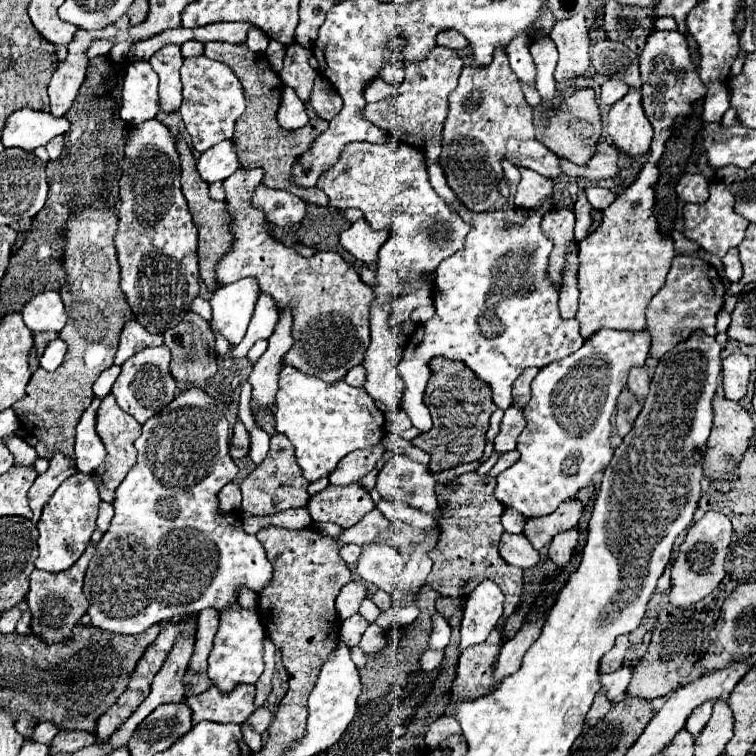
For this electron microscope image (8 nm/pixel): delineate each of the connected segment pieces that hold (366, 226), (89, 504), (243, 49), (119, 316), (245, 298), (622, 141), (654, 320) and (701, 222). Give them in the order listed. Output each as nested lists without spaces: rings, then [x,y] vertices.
[[[360,219],[360,221],[352,223],[350,229],[340,233],[340,243],[358,261],[362,261],[366,265],[374,265],[374,263],[378,263],[378,251],[382,247],[382,243],[390,235],[392,235],[392,227],[374,231],[366,219]]]
[[[76,471],[72,477],[68,477],[50,497],[50,501],[42,509],[42,517],[38,521],[38,549],[40,555],[36,559],[36,569],[58,573],[70,569],[76,559],[84,553],[92,531],[96,529],[96,517],[98,517],[98,491],[96,483],[90,475],[84,475]]]
[[[220,41],[206,43],[206,57],[226,63],[244,87],[246,111],[236,121],[236,133],[232,137],[232,141],[236,145],[238,159],[240,159],[240,167],[242,169],[262,167],[264,169],[262,183],[266,187],[290,191],[296,197],[300,197],[304,203],[328,205],[328,197],[322,189],[318,189],[318,187],[298,187],[298,185],[292,183],[292,163],[294,163],[296,157],[300,157],[304,151],[308,151],[312,147],[314,139],[296,139],[296,135],[290,135],[290,133],[284,135],[284,129],[278,125],[276,111],[280,107],[282,81],[280,81],[280,75],[270,67],[268,57],[264,53],[250,51],[246,43],[232,45],[232,43],[220,43]]]
[[[88,207],[74,209],[66,221],[66,229],[62,231],[62,237],[66,239],[66,247],[64,247],[64,255],[62,255],[66,281],[60,287],[60,297],[62,297],[62,303],[68,313],[68,323],[60,331],[60,339],[68,345],[68,351],[66,351],[64,363],[54,373],[50,373],[42,367],[36,369],[26,387],[26,395],[12,405],[12,409],[16,411],[16,417],[20,421],[20,427],[28,435],[38,437],[38,445],[34,449],[44,459],[52,459],[52,455],[56,451],[74,459],[72,443],[76,437],[76,425],[78,425],[82,413],[88,409],[88,405],[94,399],[92,385],[104,369],[112,367],[114,355],[118,349],[120,331],[126,325],[126,321],[132,319],[132,309],[128,307],[128,303],[124,303],[124,295],[120,295],[120,267],[118,267],[118,259],[116,259],[114,233],[116,233],[116,211],[88,209]]]
[[[252,277],[216,289],[210,301],[214,313],[212,329],[222,333],[230,343],[240,343],[246,335],[258,295],[260,287]]]
[[[630,89],[620,103],[612,105],[608,113],[608,135],[616,149],[632,159],[638,159],[650,151],[654,133],[640,103],[640,91]]]
[[[676,255],[666,285],[654,295],[646,311],[646,329],[652,335],[650,357],[660,359],[666,351],[686,341],[698,329],[706,335],[716,335],[716,315],[724,305],[724,295],[726,283],[712,265],[692,255]]]
[[[718,179],[710,181],[710,197],[706,203],[700,203],[700,205],[686,203],[684,207],[684,237],[700,243],[708,253],[714,253],[718,257],[724,257],[730,247],[740,245],[740,241],[744,239],[746,227],[748,227],[748,221],[734,211],[732,191]]]

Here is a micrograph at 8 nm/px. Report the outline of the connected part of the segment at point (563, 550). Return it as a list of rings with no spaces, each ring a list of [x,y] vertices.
[[[576,529],[560,533],[548,545],[548,555],[558,567],[566,567],[572,559],[572,551],[576,545],[578,545],[578,531]]]

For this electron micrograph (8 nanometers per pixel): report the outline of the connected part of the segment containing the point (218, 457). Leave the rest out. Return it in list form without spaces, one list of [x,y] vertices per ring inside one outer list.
[[[198,387],[184,389],[170,405],[142,425],[142,433],[134,441],[138,459],[116,489],[112,501],[114,517],[84,577],[84,595],[90,599],[88,615],[92,617],[92,625],[114,633],[142,633],[154,623],[196,615],[208,607],[222,611],[228,603],[236,601],[240,585],[258,593],[270,583],[272,567],[264,555],[264,547],[254,535],[244,533],[240,511],[228,515],[216,511],[218,491],[238,473],[236,463],[228,455],[228,437],[230,427],[224,413]]]

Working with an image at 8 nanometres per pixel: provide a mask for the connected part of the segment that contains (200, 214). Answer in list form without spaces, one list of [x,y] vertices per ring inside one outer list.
[[[182,135],[176,137],[174,141],[176,145],[176,151],[180,155],[180,167],[182,167],[182,193],[188,201],[188,209],[190,209],[190,215],[192,215],[192,221],[198,229],[198,259],[200,259],[200,277],[204,279],[204,283],[210,287],[210,289],[216,289],[218,283],[214,279],[214,267],[220,259],[220,255],[224,255],[224,251],[232,245],[230,241],[230,231],[228,231],[228,215],[226,215],[226,207],[224,203],[218,203],[214,201],[210,195],[208,195],[208,183],[204,183],[204,179],[200,179],[198,171],[196,171],[196,159],[192,155],[192,149],[188,147],[186,139]]]

